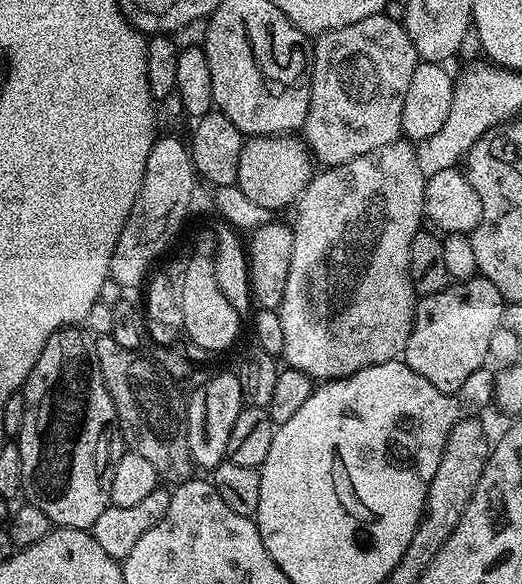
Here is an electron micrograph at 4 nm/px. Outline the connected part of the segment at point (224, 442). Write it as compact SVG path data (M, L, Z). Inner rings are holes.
M212 373L205 384L190 391L188 402L185 402L185 421L187 423L187 439L191 461L203 472L210 472L220 466L227 456L229 448L229 432L233 432L233 423L245 405L238 373Z

